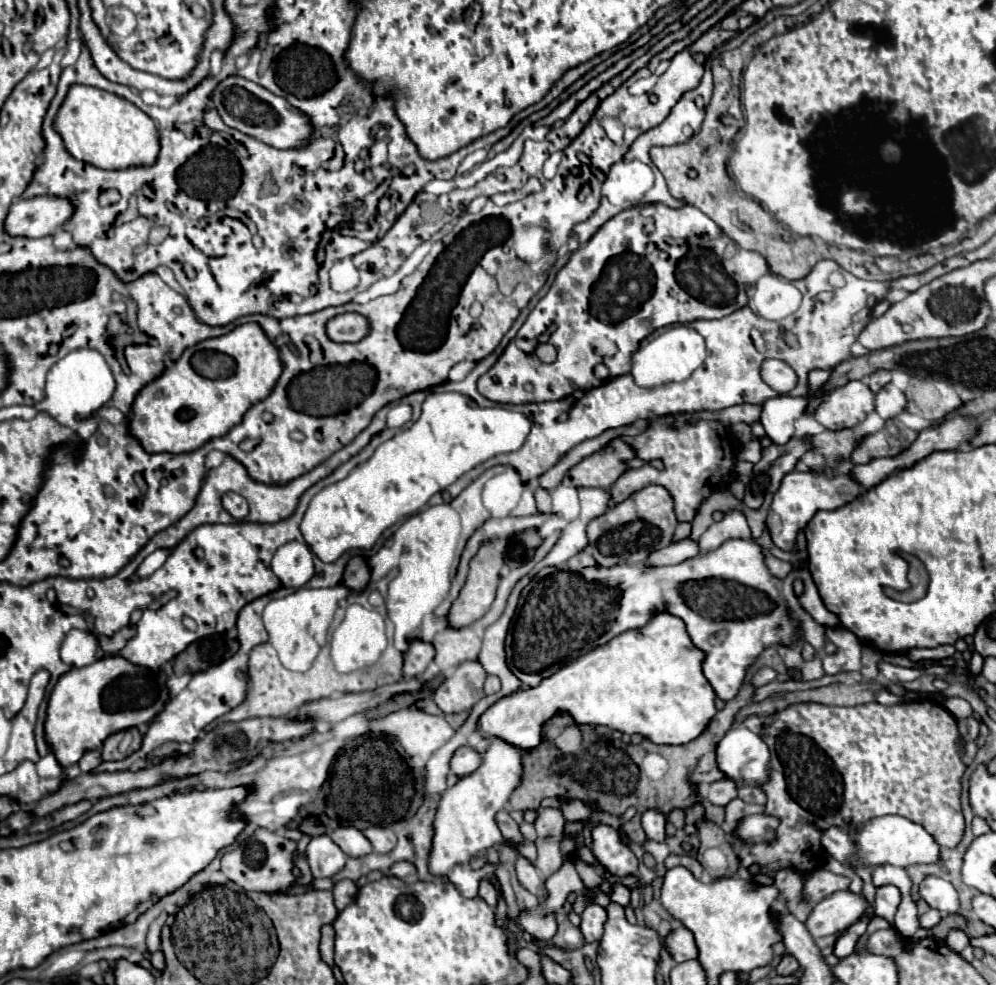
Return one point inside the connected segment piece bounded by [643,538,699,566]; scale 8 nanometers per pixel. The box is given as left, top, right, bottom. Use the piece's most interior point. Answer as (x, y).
(680, 551)

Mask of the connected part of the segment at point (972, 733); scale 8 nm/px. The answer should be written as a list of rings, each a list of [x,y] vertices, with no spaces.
[[[965,718],[965,720],[959,720],[959,732],[961,732],[961,738],[965,742],[969,740],[977,740],[979,736],[979,722],[975,718]]]

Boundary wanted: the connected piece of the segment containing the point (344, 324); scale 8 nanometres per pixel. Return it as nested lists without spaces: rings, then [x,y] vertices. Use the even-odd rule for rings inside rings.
[[[339,314],[327,322],[327,336],[335,342],[359,342],[369,334],[369,322],[361,314]]]

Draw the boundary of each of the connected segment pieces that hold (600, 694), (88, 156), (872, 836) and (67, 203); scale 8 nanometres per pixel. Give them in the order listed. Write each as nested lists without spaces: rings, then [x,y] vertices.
[[[669,612],[655,614],[643,628],[627,630],[571,664],[539,686],[519,690],[493,704],[479,720],[485,738],[503,738],[521,750],[542,741],[542,728],[555,714],[569,714],[575,724],[601,724],[625,734],[641,734],[655,744],[687,744],[715,716],[715,692],[701,672],[705,654],[693,646],[685,622]]]
[[[83,84],[71,86],[57,114],[55,130],[59,130],[71,156],[105,170],[151,166],[161,150],[159,130],[153,118],[117,94]]]
[[[879,816],[879,818],[871,818],[867,824],[863,824],[859,828],[853,826],[853,824],[849,824],[845,830],[849,832],[851,840],[855,842],[857,852],[847,862],[843,862],[843,864],[863,878],[861,893],[865,896],[867,902],[869,902],[867,916],[871,916],[875,908],[876,887],[872,882],[872,872],[877,866],[891,864],[891,866],[903,866],[903,868],[907,868],[911,864],[931,864],[931,862],[939,860],[939,850],[941,850],[939,844],[925,832],[923,826],[911,822],[911,820],[903,818],[903,816]]]
[[[35,196],[29,200],[17,200],[11,204],[9,216],[5,220],[5,230],[11,236],[43,238],[59,230],[71,216],[75,208],[69,198],[61,196]]]

